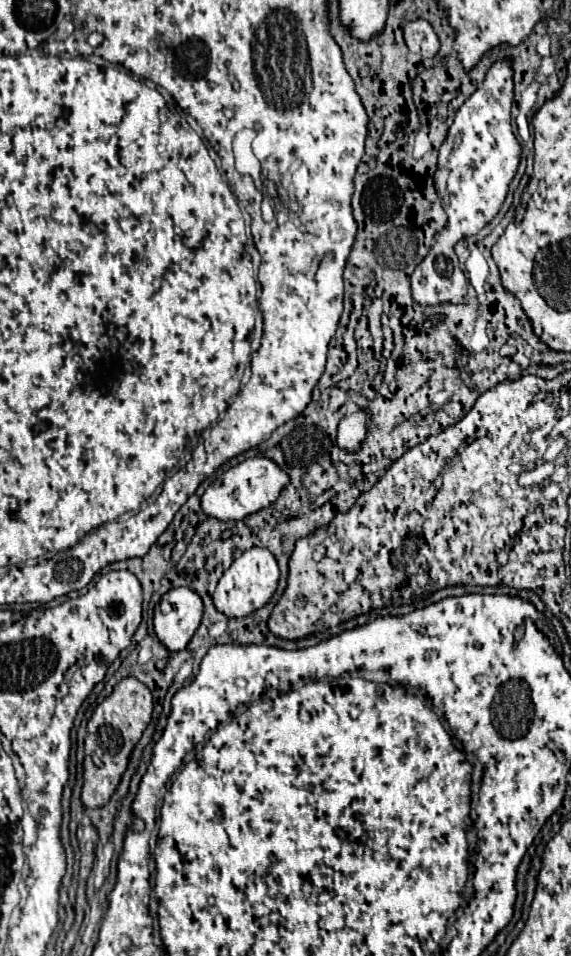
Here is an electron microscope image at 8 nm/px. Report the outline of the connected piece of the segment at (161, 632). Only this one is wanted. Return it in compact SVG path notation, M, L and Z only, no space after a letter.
M188 586L172 588L166 594L166 600L172 610L168 614L162 614L160 608L154 610L154 632L170 652L180 652L188 646L200 626L204 604L202 598Z

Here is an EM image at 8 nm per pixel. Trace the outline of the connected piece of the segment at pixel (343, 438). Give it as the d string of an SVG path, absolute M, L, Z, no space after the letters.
M364 410L346 414L338 424L338 436L336 436L338 448L348 454L358 452L362 448L362 442L366 440L370 420L372 420L370 412L364 412Z

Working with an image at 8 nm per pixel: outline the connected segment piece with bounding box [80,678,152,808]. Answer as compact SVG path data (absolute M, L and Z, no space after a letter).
M122 678L110 696L92 712L84 740L84 784L80 800L86 808L100 808L116 790L128 758L152 716L152 694L136 678Z

